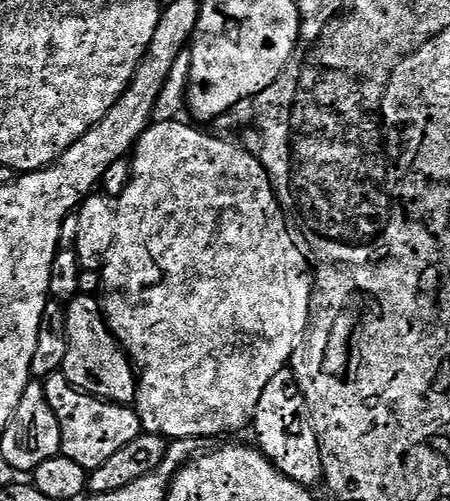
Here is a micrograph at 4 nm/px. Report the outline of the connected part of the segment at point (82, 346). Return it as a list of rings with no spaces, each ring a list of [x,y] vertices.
[[[81,292],[67,303],[66,310],[68,310],[68,322],[66,321],[68,351],[62,374],[68,377],[65,378],[67,383],[94,398],[103,398],[106,402],[135,403],[138,397],[138,375],[128,355],[108,329],[101,299],[91,298],[88,292]]]

